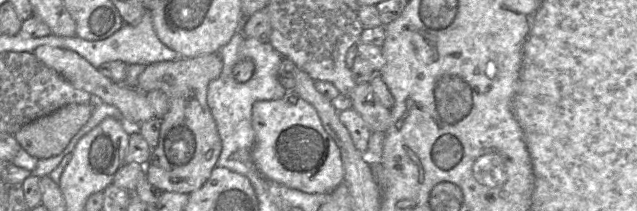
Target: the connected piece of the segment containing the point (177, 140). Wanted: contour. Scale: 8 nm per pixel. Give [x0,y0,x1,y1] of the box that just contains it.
[136,53,223,194]

